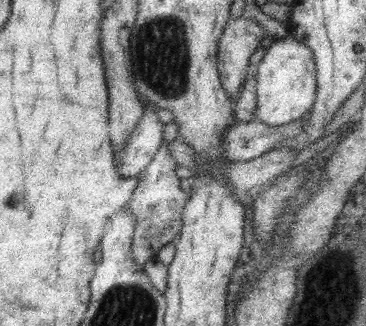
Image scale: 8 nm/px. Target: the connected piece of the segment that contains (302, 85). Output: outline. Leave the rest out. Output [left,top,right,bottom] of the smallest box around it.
[257,38,317,127]

